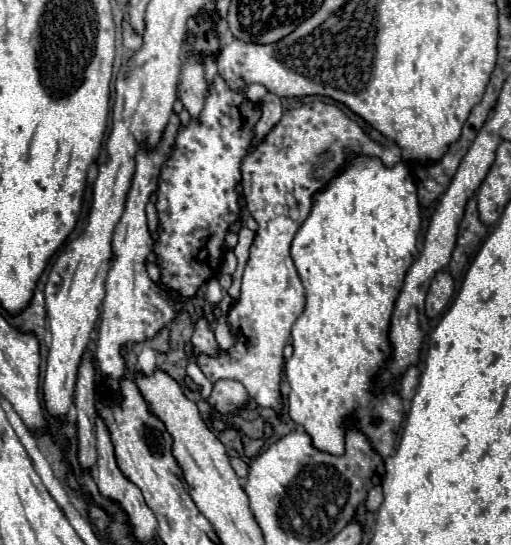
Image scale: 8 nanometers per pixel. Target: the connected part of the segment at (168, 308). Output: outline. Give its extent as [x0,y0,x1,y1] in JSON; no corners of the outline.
[96,112,180,390]

